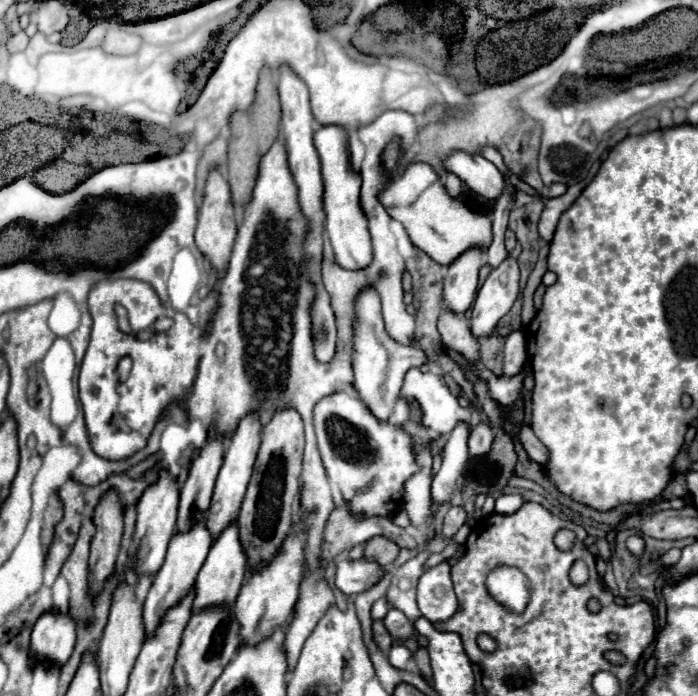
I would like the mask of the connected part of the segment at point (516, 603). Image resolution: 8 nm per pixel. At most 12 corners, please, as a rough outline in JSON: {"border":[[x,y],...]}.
{"border":[[518,568],[488,576],[490,594],[514,612],[528,604],[528,582]]}

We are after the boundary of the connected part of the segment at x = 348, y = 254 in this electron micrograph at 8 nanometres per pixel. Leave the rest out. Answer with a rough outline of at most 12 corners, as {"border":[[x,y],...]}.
{"border":[[320,126],[324,230],[348,270],[372,260],[348,130]]}

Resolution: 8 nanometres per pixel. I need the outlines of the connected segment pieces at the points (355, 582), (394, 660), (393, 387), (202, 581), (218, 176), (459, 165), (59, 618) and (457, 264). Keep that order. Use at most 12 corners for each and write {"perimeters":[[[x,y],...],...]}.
{"perimeters":[[[360,558],[338,566],[334,586],[342,594],[360,594],[382,572]],[[394,644],[388,654],[390,664],[406,670],[410,650],[404,644]],[[376,290],[356,298],[354,388],[388,420],[404,374],[428,356],[394,342]],[[238,520],[214,540],[194,612],[234,602],[248,556]],[[212,168],[198,212],[196,246],[226,272],[236,238],[228,180]],[[452,152],[444,168],[476,194],[496,200],[504,176],[480,154]],[[44,612],[30,654],[62,666],[76,642],[70,614]],[[468,248],[444,278],[444,304],[466,312],[476,296],[482,248]]]}

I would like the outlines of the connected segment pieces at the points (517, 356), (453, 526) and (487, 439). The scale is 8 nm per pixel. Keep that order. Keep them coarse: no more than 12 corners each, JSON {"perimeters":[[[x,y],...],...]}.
{"perimeters":[[[514,330],[504,346],[504,376],[514,376],[528,360],[526,338]],[[450,508],[442,536],[452,538],[466,522],[464,508]],[[486,424],[472,430],[468,452],[486,456],[492,448],[492,430]]]}

